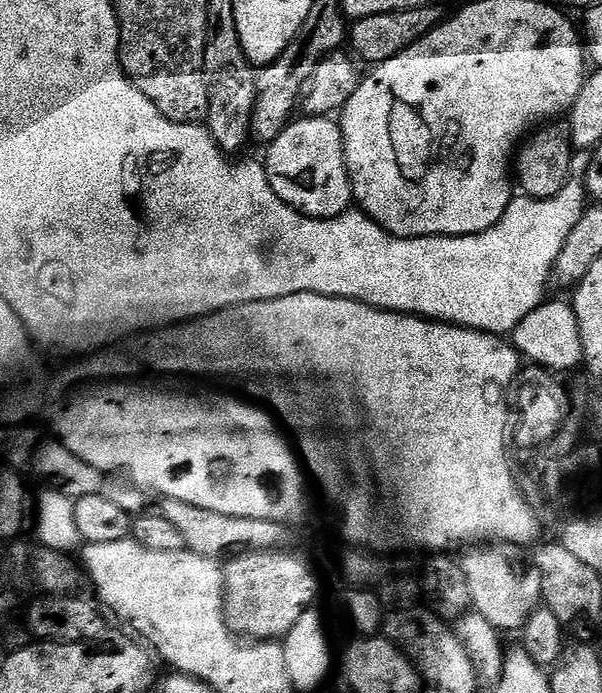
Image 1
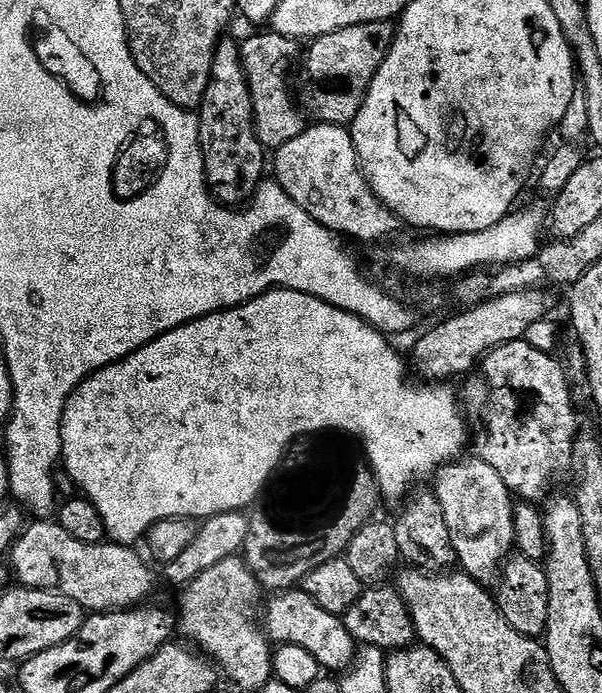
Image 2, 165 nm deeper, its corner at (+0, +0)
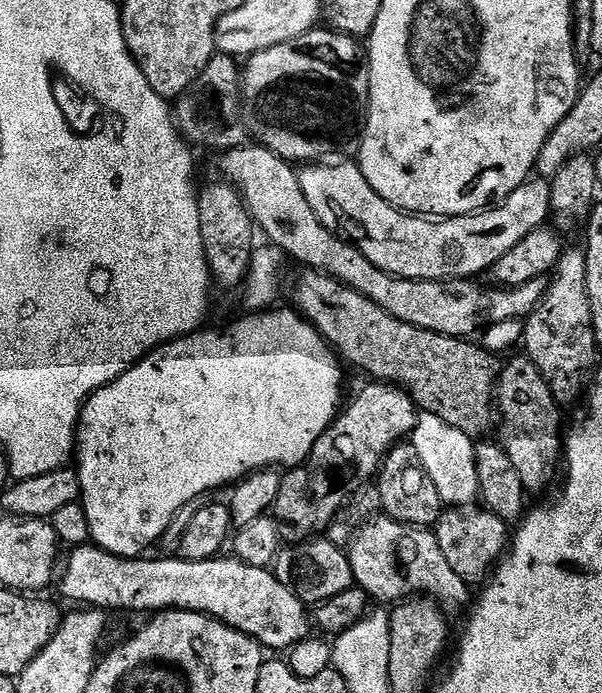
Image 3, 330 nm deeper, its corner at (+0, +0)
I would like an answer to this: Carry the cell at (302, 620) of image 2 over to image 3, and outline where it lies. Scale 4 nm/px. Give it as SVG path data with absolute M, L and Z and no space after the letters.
M91 542L73 547L69 552L72 553L65 564L63 561L58 584L60 580L61 594L73 600L76 603L73 605L107 610L109 613L119 608L147 614L167 609L203 612L254 638L268 650L290 650L295 644L309 639L309 609L296 597L294 590L286 590L286 586L278 582L275 571L268 568L250 566L228 554L202 562L119 556L97 548Z

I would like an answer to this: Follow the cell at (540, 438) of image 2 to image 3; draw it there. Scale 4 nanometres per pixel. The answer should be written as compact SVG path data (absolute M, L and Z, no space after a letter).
M301 271L296 280L296 304L301 316L312 325L315 331L324 338L324 343L331 344L332 351L340 357L345 365L353 364L376 382L399 384L412 396L412 403L420 412L429 412L442 422L450 422L450 426L458 426L468 436L483 437L488 423L494 420L494 393L498 379L498 364L493 354L481 347L479 343L469 342L464 338L443 336L430 330L422 330L418 326L410 326L410 322L398 322L382 306L374 306L370 298L350 290L342 282L330 278L321 272Z

